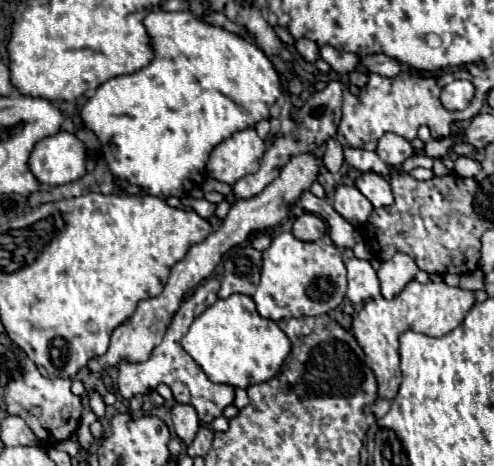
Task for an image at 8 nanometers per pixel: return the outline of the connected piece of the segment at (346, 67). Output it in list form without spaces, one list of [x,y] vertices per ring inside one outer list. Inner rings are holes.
[[[320,47],[320,57],[338,73],[352,71],[360,61],[360,57],[356,53],[340,53],[334,47]]]

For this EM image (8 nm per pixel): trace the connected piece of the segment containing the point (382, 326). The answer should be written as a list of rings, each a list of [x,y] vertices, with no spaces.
[[[416,279],[410,281],[404,287],[404,291],[390,301],[386,301],[384,297],[370,299],[364,305],[364,309],[356,315],[352,327],[354,327],[354,335],[360,347],[366,353],[366,363],[370,365],[370,369],[374,371],[378,379],[378,395],[384,399],[394,399],[398,393],[400,383],[402,383],[398,337],[404,331],[412,329],[424,335],[442,337],[462,323],[462,319],[466,317],[466,313],[470,311],[474,303],[476,303],[474,291],[468,291],[462,287],[448,287],[444,281],[440,283],[430,281],[422,285]]]

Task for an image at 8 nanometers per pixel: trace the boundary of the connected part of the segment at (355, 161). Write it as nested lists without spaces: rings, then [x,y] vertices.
[[[346,147],[344,149],[344,159],[348,165],[360,169],[360,171],[374,171],[382,177],[388,177],[391,173],[390,167],[380,161],[376,151],[366,151],[366,149],[356,149],[356,147]]]

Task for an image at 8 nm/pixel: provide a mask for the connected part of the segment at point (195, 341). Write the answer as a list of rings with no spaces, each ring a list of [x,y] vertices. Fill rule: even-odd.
[[[240,293],[218,299],[196,317],[190,331],[182,337],[182,347],[214,383],[228,383],[242,389],[274,377],[290,353],[286,333],[274,321],[260,317],[252,297]]]

